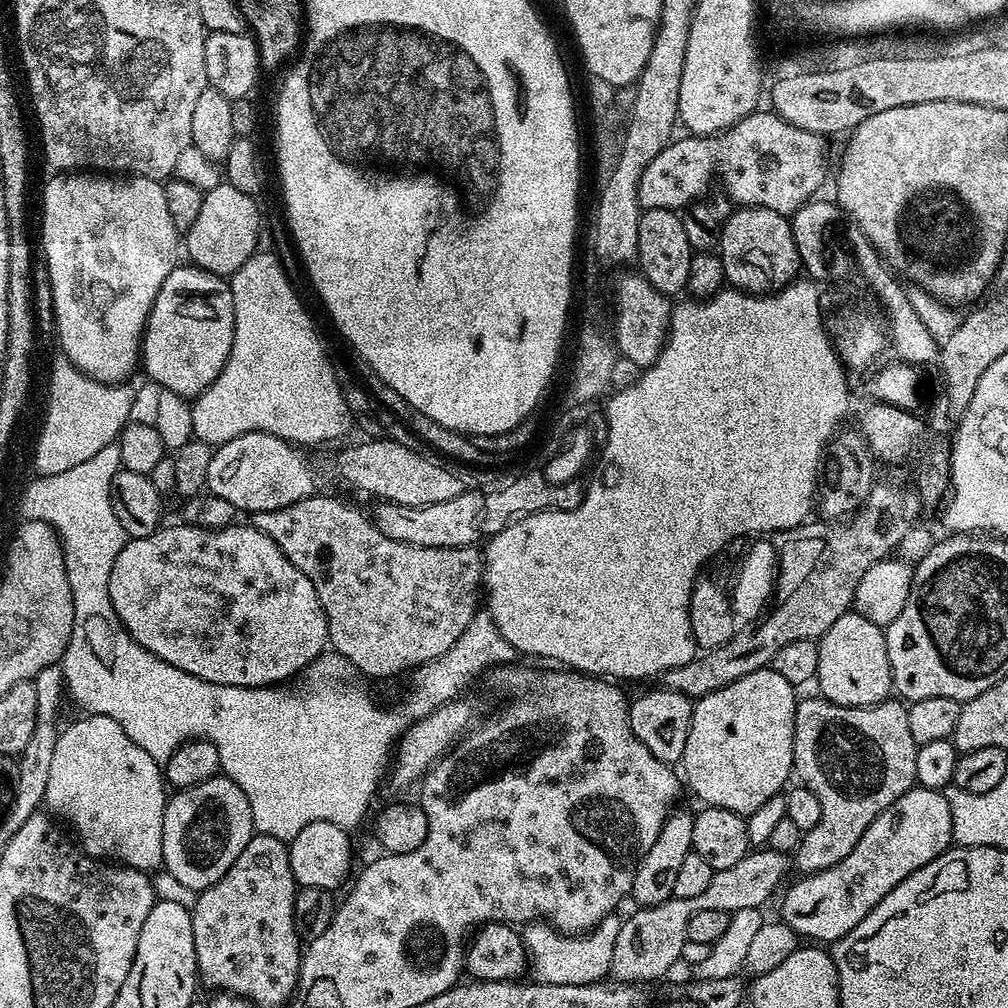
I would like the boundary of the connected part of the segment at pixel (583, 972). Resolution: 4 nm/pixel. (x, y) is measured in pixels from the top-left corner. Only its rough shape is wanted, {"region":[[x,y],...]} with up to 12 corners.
{"region":[[621,917],[587,934],[523,925],[545,984],[582,986],[611,973]]}

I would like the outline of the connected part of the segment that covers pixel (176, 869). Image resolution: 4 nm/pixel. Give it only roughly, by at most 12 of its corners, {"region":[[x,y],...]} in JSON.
{"region":[[217,774],[167,797],[163,867],[199,894],[254,835]]}

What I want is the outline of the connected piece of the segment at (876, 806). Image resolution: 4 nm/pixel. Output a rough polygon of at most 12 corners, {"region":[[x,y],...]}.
{"region":[[801,699],[792,766],[822,818],[795,867],[833,868],[916,784],[907,707]]}

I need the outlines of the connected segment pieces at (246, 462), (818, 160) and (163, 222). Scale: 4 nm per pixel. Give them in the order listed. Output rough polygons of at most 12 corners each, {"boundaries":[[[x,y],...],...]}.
{"boundaries":[[[269,432],[213,451],[207,491],[241,513],[317,495],[316,468]],[[755,110],[652,159],[641,209],[684,210],[717,172],[733,205],[791,217],[825,141]],[[52,174],[59,351],[123,385],[177,267],[164,184]]]}

